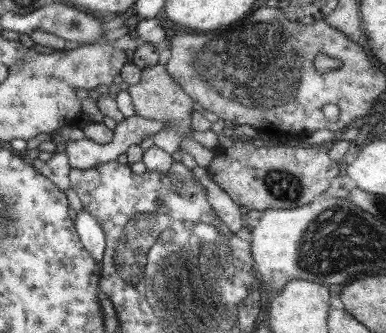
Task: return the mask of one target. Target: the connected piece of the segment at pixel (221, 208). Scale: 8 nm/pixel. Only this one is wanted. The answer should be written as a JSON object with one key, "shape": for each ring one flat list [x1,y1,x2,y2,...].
{"shape":[[197,165,192,171,197,178,196,181,207,189,208,203,216,211,219,219,223,220,231,231,240,231,242,227,245,227,247,223,242,220,240,206,221,187,217,186,207,173,207,169]]}

